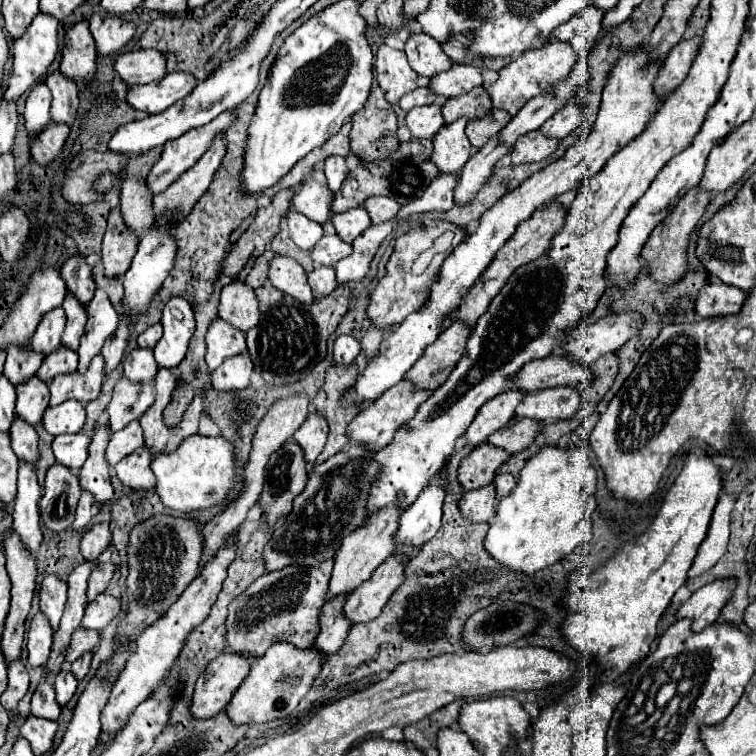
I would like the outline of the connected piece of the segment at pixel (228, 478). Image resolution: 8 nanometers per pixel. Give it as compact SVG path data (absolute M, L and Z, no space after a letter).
M192 435L170 455L156 455L152 471L156 475L156 493L164 507L180 515L206 511L216 505L226 507L244 487L244 479L236 471L236 447L224 437Z

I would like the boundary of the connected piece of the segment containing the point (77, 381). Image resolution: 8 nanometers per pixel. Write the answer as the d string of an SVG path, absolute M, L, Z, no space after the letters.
M98 355L98 359L92 361L92 367L88 367L84 375L80 373L58 375L50 383L50 405L54 407L68 399L76 399L84 403L94 401L100 393L102 379L104 379L104 361L102 361L102 355Z

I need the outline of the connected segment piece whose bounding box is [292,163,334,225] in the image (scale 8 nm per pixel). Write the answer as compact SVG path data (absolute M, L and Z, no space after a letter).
M318 163L312 169L312 173L306 175L304 185L300 185L300 189L296 191L292 205L296 207L298 213L324 225L330 221L332 201L334 201L334 193L328 189L328 183L322 171L322 163Z

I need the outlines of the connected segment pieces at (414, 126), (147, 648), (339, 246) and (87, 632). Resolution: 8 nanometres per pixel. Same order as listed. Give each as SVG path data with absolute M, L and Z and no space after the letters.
M436 103L424 105L424 107L414 107L406 115L406 125L414 137L432 139L444 127L442 107Z
M232 535L228 545L216 555L216 559L212 559L212 563L208 563L208 567L202 569L202 573L186 587L186 591L180 595L180 599L158 621L154 621L150 627L146 627L144 633L138 637L136 651L128 659L124 671L118 675L118 681L112 687L112 695L108 699L108 705L104 707L102 717L100 717L102 729L106 733L110 733L110 737L116 735L116 731L128 721L128 715L166 677L166 673L172 669L172 663L180 655L180 651L186 643L186 637L208 617L210 607L214 605L214 601L222 589L222 581L226 579L226 569L234 559L234 551L236 551L236 547L234 547L234 535Z
M336 233L324 235L316 247L312 249L312 261L316 265L326 265L326 267L334 267L340 259L348 257L352 253L352 245L348 245L346 241L342 241Z
M84 627L76 629L74 635L72 635L72 643L70 643L70 647L68 647L66 661L72 663L72 661L78 659L80 655L84 655L84 653L88 653L88 651L94 651L94 649L98 647L98 643L100 643L100 633L98 633L98 631L94 631L94 629L84 629Z

